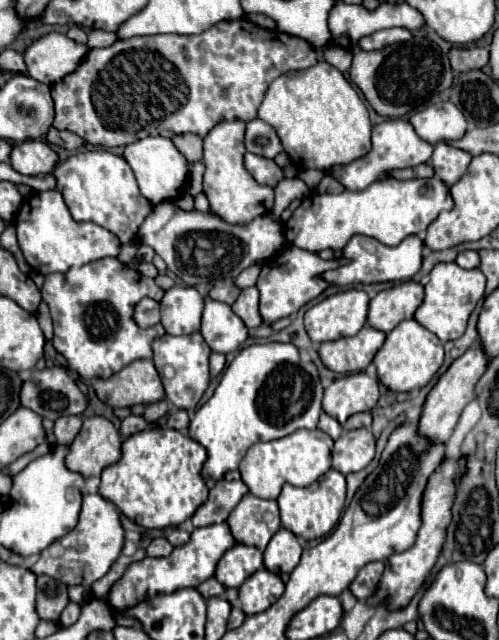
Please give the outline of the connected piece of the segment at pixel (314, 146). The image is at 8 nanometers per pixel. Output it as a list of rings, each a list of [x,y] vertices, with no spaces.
[[[326,61],[272,81],[258,117],[276,129],[284,151],[298,169],[328,171],[332,165],[352,163],[370,151],[368,109],[346,77]]]

